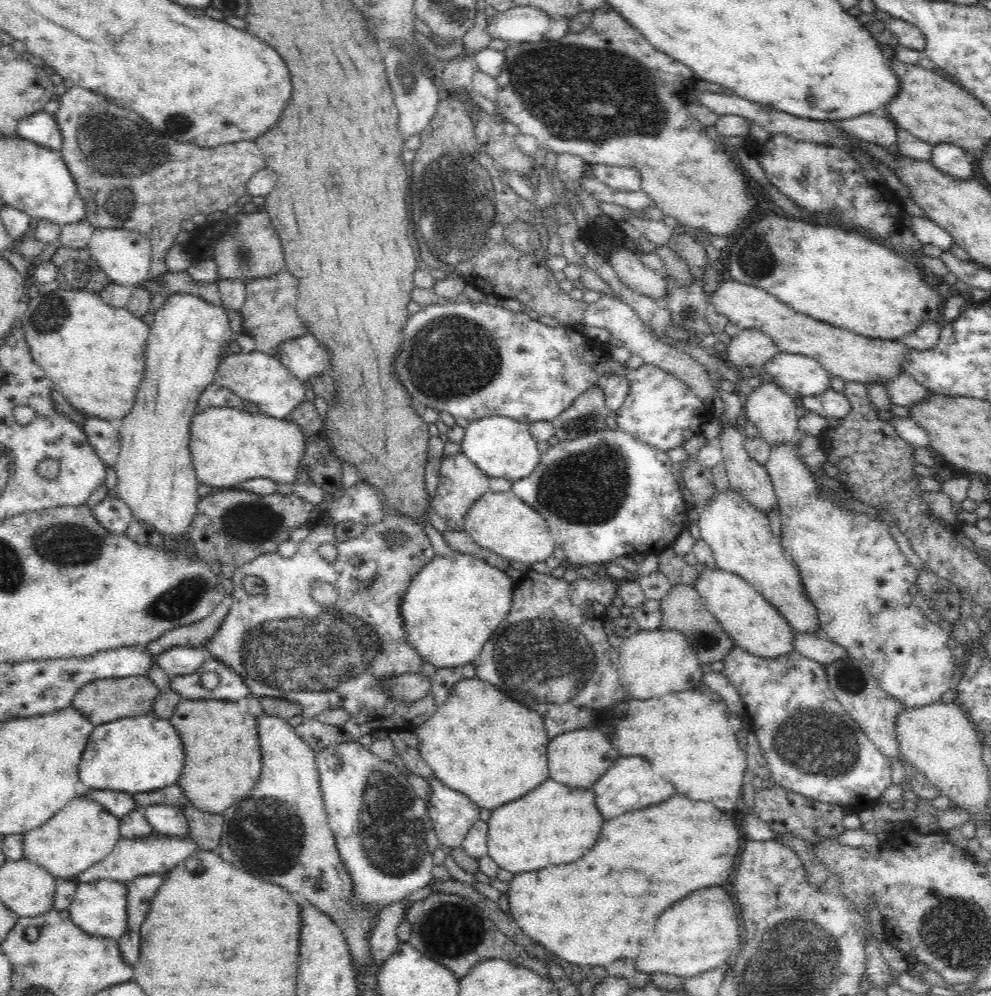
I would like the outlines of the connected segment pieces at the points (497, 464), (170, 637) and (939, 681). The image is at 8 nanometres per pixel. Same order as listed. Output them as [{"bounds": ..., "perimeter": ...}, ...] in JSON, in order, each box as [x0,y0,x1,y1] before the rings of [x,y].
[{"bounds":[459,416,541,482],"perimeter":[[[484,416],[484,418],[469,421],[459,443],[461,452],[466,455],[466,458],[489,478],[500,477],[510,482],[526,478],[536,468],[541,455],[538,452],[537,442],[530,434],[528,424],[505,416]]]},{"bounds":[145,595,231,656],"perimeter":[[[231,595],[224,597],[223,601],[206,618],[192,624],[176,626],[176,628],[162,634],[160,638],[145,644],[147,651],[157,656],[166,652],[172,646],[204,647],[210,639],[213,639],[216,631],[224,622],[224,618],[231,609],[231,604]]]},{"bounds":[765,445,958,708],"perimeter":[[[772,445],[765,467],[780,511],[780,546],[786,557],[796,565],[804,593],[816,607],[822,635],[846,649],[848,656],[870,667],[880,688],[904,703],[905,708],[920,708],[939,701],[942,694],[950,690],[954,667],[958,662],[948,647],[948,634],[914,605],[914,595],[910,589],[919,571],[900,551],[891,535],[890,525],[880,517],[848,511],[832,500],[822,499],[821,488],[813,473],[801,461],[796,445]]]}]

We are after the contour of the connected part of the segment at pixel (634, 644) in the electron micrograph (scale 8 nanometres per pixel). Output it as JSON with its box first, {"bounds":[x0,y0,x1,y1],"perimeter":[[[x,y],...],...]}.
{"bounds":[618,628,702,700],"perimeter":[[[641,628],[639,632],[627,636],[618,649],[619,678],[624,692],[628,692],[632,698],[648,700],[668,692],[690,690],[702,680],[698,656],[694,649],[690,649],[686,637],[678,631]]]}

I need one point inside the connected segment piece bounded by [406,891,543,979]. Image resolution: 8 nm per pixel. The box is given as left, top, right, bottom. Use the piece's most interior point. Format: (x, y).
(447, 928)

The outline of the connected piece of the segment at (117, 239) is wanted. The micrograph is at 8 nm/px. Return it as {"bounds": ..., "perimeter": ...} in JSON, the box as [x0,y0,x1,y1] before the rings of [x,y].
{"bounds":[88,228,152,288],"perimeter":[[[95,228],[88,250],[97,266],[112,283],[133,288],[150,278],[152,245],[148,236],[142,233],[118,228]]]}

